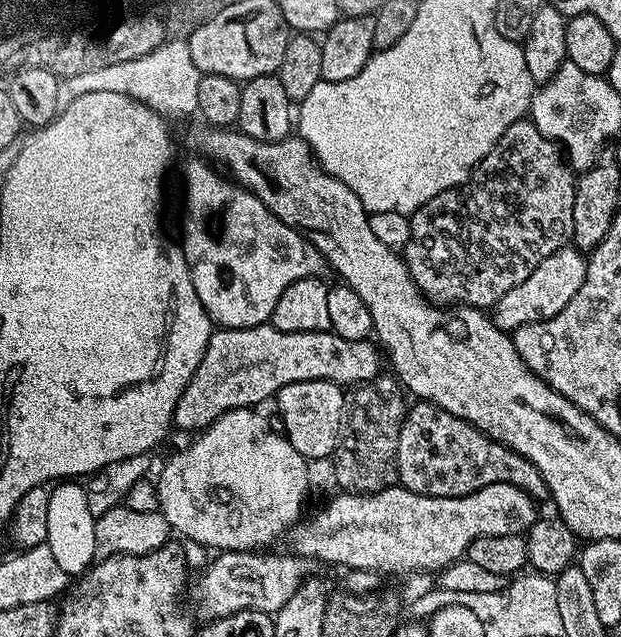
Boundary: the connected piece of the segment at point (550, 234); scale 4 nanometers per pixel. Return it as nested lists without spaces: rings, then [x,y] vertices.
[[[530,119],[513,123],[513,127],[509,127],[509,131],[505,131],[505,135],[501,135],[499,139],[502,145],[495,150],[491,157],[487,158],[486,164],[479,169],[467,188],[436,197],[435,201],[431,201],[431,204],[427,205],[427,208],[423,209],[418,217],[415,217],[414,241],[411,241],[410,247],[403,246],[401,250],[401,256],[407,263],[407,270],[413,283],[417,283],[417,287],[430,301],[444,307],[469,305],[476,309],[486,310],[495,305],[497,299],[501,299],[501,295],[505,295],[505,291],[513,291],[513,287],[517,287],[517,283],[525,283],[525,279],[529,279],[529,275],[538,267],[541,259],[549,259],[549,255],[553,255],[558,249],[568,248],[573,241],[573,199],[575,198],[577,177],[571,166],[568,165],[562,148],[545,135],[541,135],[541,131],[537,131],[537,127]]]

